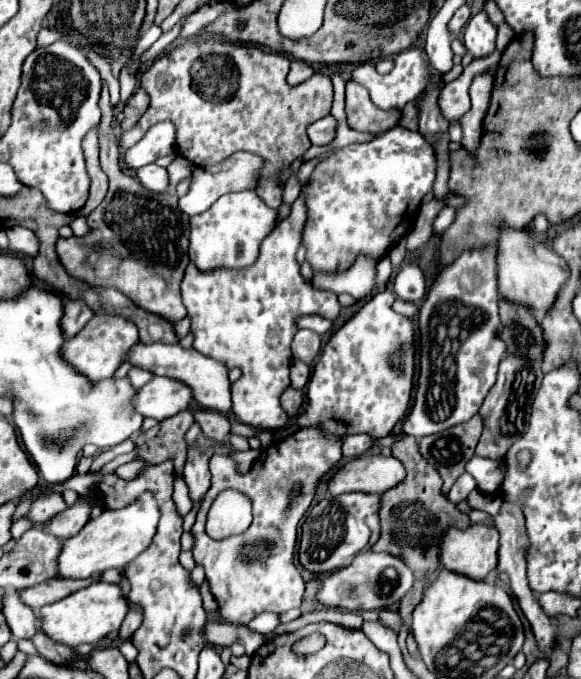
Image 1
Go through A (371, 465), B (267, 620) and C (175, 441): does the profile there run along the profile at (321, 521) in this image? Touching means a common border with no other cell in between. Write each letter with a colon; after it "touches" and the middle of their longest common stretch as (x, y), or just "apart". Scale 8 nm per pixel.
A: touches (353, 491)
B: apart
C: apart

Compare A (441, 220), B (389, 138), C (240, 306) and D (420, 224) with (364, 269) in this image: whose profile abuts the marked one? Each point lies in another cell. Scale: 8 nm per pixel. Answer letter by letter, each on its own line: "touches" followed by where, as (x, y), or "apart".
A: apart
B: touches (349, 267)
C: touches (322, 290)
D: apart

